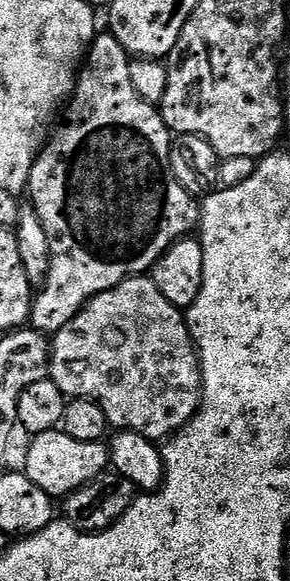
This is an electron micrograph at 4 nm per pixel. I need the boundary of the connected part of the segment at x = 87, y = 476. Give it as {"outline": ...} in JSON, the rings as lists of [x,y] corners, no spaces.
{"outline":[[[60,429],[39,433],[28,441],[30,443],[25,451],[24,475],[54,500],[64,500],[72,491],[78,491],[95,477],[110,470],[109,448],[104,442],[75,441],[75,437],[67,437],[67,433]]]}

